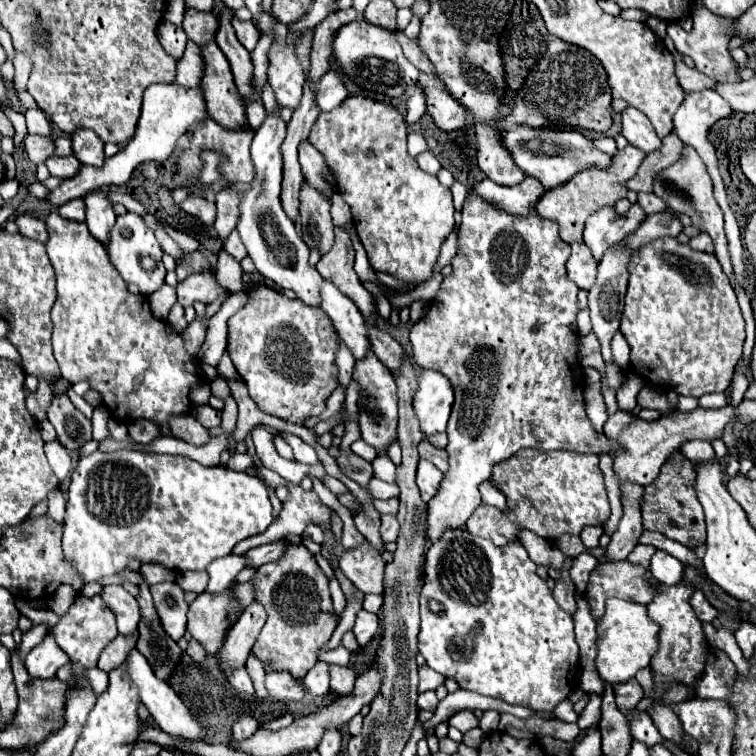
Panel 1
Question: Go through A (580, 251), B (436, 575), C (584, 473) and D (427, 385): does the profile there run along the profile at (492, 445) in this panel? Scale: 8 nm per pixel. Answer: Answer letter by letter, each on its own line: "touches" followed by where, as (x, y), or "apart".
A: touches (566, 270)
B: touches (441, 536)
C: touches (542, 450)
D: touches (452, 390)

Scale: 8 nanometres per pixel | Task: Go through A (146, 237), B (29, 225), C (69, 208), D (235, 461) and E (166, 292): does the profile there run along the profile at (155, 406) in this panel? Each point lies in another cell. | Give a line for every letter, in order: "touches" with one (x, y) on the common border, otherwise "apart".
A: touches (114, 267)
B: touches (47, 232)
C: touches (68, 219)
D: apart
E: touches (152, 313)

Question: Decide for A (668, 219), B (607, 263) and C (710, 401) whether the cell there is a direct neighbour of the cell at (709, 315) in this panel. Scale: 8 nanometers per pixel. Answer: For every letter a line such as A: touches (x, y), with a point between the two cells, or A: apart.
A: touches (655, 239)
B: touches (626, 290)
C: touches (714, 392)

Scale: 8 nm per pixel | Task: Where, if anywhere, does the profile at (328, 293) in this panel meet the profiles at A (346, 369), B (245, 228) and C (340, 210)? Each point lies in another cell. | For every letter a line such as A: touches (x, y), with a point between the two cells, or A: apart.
A: touches (348, 349)
B: touches (320, 292)
C: apart

